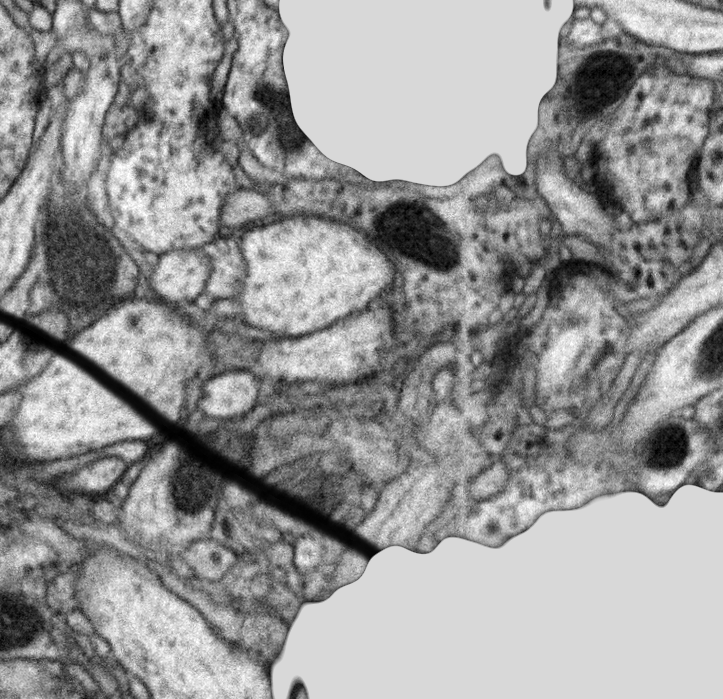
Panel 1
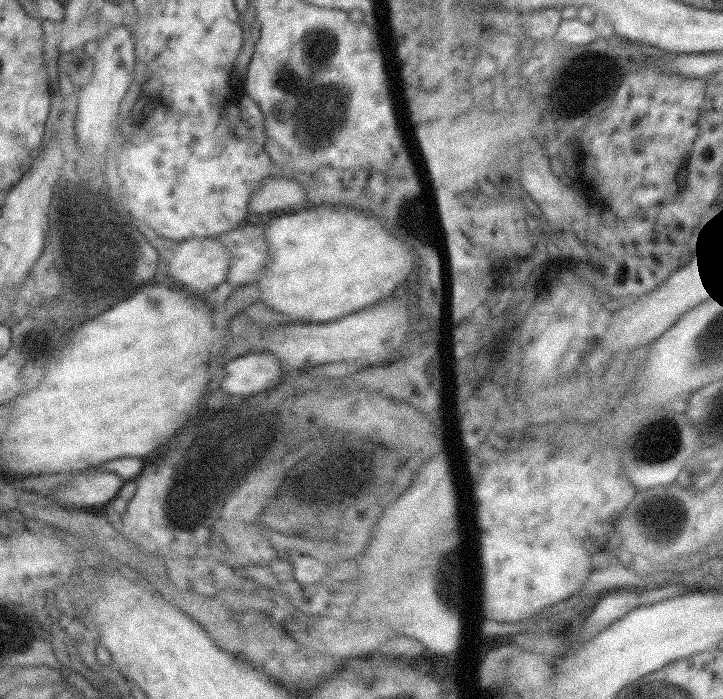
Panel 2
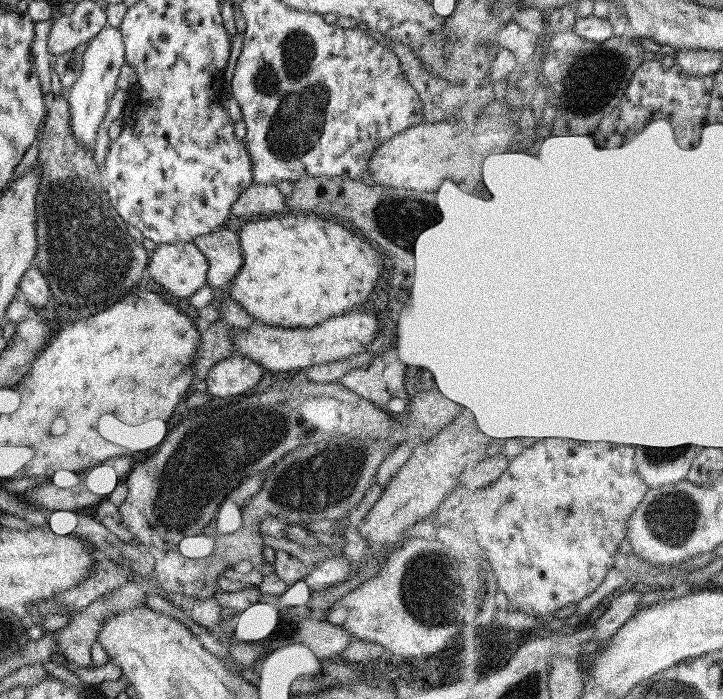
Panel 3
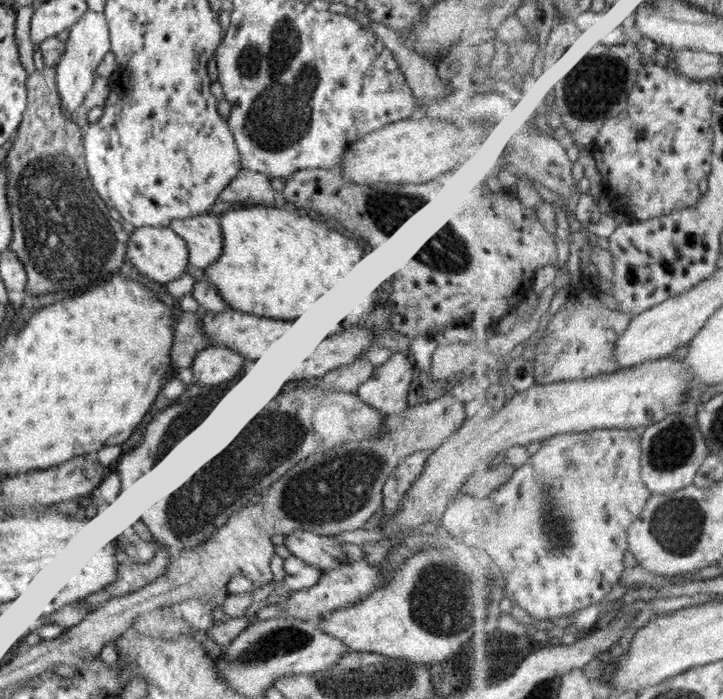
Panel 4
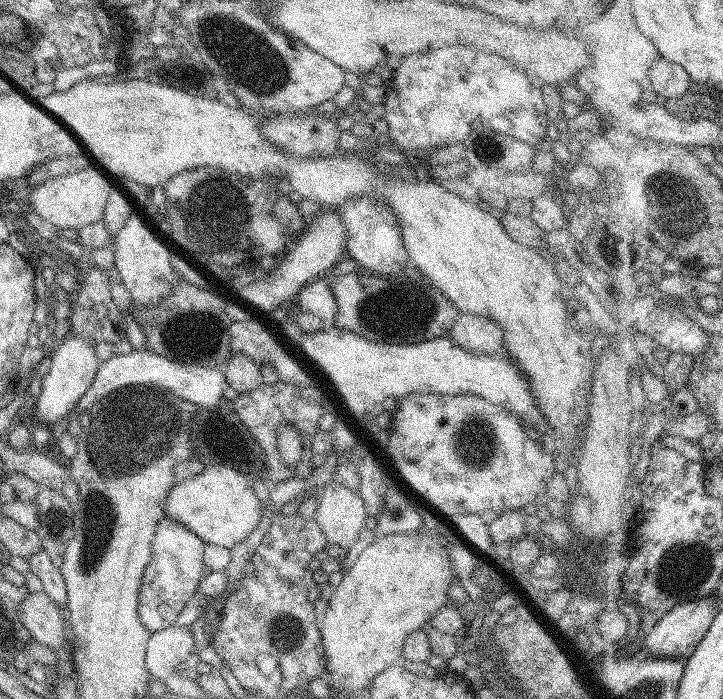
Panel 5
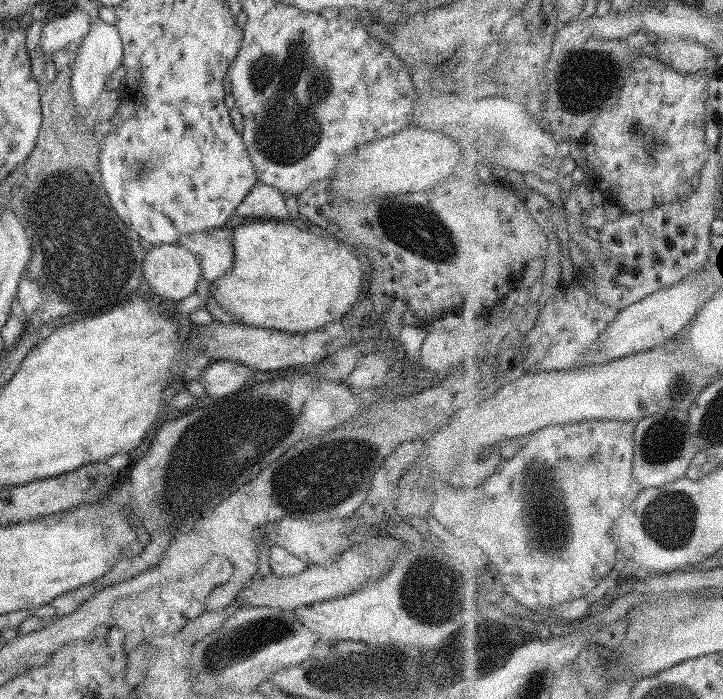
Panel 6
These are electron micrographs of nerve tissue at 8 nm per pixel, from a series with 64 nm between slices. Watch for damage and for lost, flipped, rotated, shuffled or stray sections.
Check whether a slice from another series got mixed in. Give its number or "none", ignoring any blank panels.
5

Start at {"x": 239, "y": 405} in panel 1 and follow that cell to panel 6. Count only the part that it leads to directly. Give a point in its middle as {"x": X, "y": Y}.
{"x": 220, "y": 379}

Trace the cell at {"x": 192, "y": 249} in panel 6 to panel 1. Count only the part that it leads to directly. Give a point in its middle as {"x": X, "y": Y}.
{"x": 228, "y": 268}

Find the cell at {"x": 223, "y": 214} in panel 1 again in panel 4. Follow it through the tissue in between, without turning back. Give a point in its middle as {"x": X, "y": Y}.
{"x": 255, "y": 188}

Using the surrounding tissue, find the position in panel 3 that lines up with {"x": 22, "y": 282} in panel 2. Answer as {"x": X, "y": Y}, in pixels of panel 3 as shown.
{"x": 16, "y": 283}

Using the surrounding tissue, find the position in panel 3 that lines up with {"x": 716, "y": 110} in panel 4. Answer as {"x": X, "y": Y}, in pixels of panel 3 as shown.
{"x": 710, "y": 104}

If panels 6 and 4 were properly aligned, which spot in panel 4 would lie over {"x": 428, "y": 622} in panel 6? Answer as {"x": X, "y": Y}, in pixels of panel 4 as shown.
{"x": 438, "y": 632}

